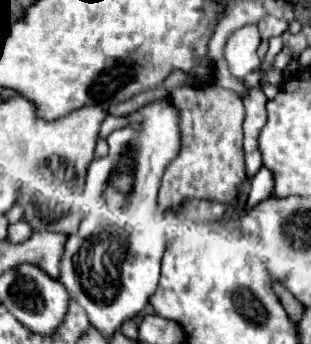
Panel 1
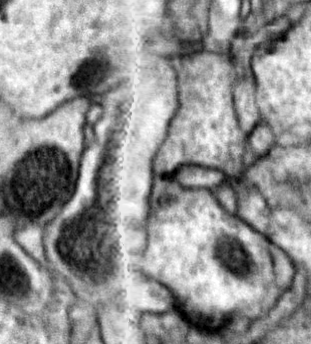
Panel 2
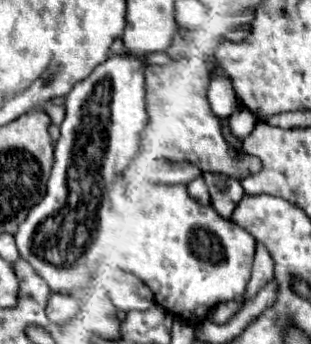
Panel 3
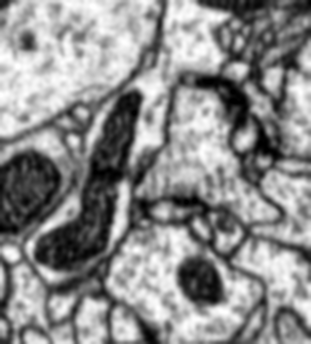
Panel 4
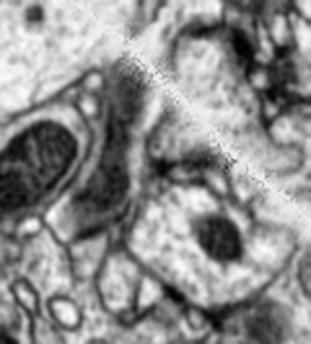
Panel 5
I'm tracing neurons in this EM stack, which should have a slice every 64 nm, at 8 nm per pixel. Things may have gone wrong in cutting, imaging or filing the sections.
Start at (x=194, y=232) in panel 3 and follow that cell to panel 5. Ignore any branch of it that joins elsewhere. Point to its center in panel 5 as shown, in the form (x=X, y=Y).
(x=213, y=269)

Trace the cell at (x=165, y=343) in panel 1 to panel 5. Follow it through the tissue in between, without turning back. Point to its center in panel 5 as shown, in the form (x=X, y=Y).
(x=151, y=291)

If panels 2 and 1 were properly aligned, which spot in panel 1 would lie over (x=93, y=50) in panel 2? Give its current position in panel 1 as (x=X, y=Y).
(x=112, y=61)

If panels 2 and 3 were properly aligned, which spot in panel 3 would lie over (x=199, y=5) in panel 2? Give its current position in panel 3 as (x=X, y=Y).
(x=159, y=15)

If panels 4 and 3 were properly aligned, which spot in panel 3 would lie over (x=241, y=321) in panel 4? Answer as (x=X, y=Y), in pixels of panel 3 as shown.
(x=245, y=275)

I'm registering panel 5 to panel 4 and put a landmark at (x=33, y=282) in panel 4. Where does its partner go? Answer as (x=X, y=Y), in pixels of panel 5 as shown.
(x=57, y=252)

